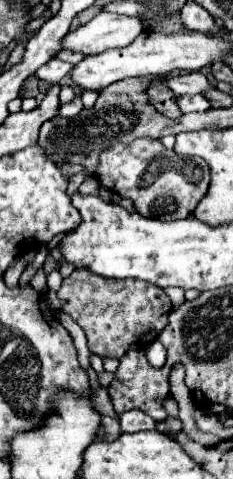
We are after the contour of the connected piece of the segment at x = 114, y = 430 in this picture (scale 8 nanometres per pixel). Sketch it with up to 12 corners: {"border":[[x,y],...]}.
{"border":[[101,416],[105,441],[123,433],[118,418]]}

